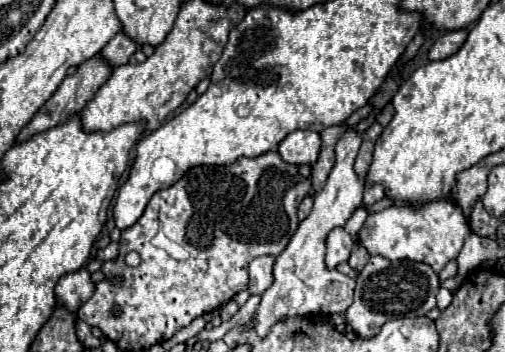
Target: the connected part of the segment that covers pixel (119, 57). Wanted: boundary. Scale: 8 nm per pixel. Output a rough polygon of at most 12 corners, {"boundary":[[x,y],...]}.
{"boundary":[[125,33],[105,45],[99,55],[109,67],[125,65],[137,43]]}

